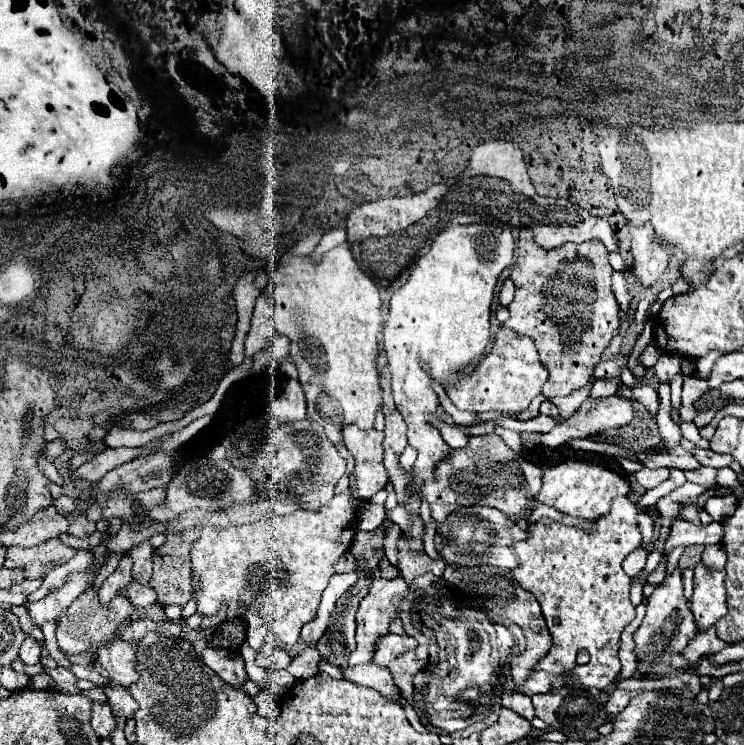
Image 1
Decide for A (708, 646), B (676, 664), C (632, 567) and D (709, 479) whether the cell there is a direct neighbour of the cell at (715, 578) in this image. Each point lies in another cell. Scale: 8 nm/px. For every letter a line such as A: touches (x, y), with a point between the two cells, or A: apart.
A: touches (705, 629)
B: touches (693, 616)
C: apart
D: apart

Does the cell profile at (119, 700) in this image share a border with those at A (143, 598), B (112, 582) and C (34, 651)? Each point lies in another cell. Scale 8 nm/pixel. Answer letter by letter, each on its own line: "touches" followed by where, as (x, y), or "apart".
A: apart
B: apart
C: apart

